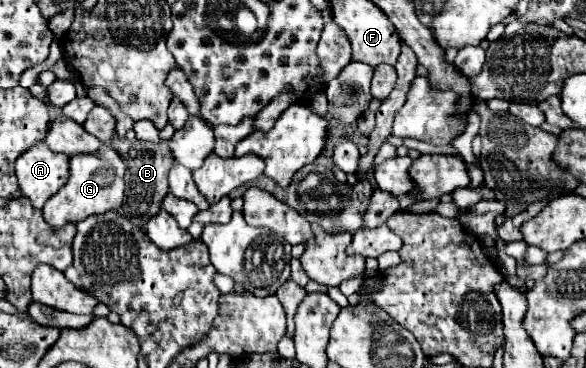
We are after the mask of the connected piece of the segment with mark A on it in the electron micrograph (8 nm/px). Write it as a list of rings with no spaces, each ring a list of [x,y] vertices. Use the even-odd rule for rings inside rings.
[[[46,143],[34,145],[16,161],[16,177],[22,193],[32,201],[36,209],[66,185],[70,175],[70,157],[54,153]]]

